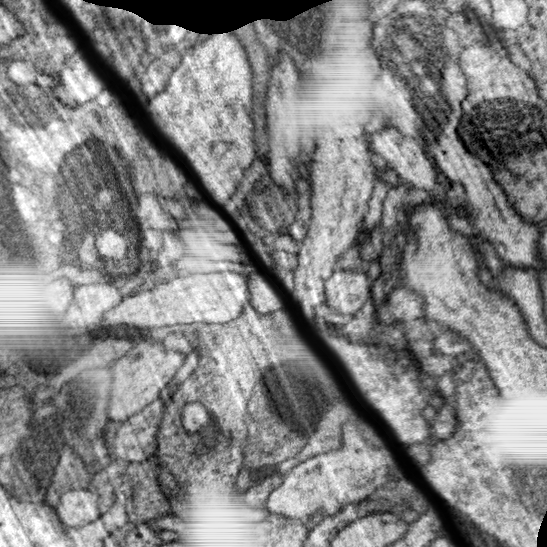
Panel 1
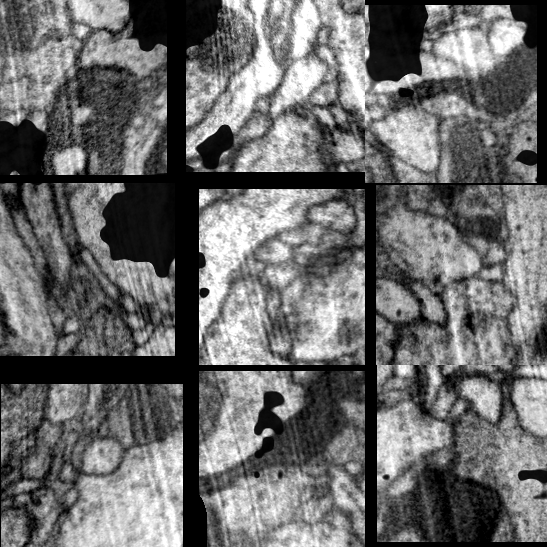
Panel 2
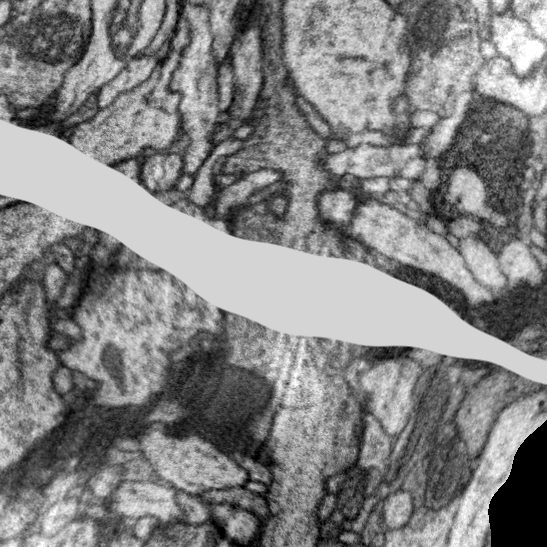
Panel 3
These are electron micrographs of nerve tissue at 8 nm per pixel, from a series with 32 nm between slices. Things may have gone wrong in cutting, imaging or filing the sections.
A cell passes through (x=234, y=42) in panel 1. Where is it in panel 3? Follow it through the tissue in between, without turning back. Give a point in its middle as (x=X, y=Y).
(x=346, y=43)

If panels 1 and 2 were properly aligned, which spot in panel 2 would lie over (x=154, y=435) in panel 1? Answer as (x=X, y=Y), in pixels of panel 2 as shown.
(x=49, y=397)

